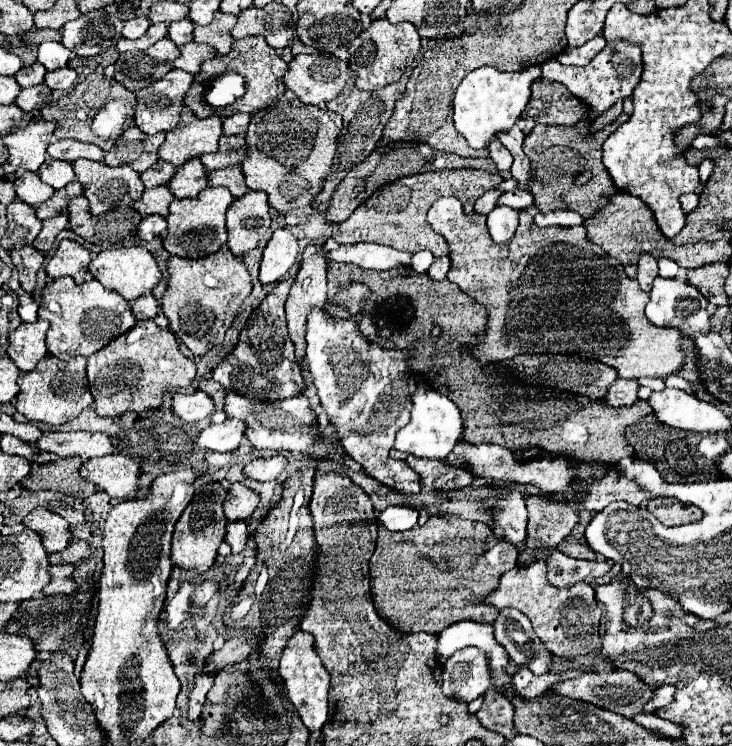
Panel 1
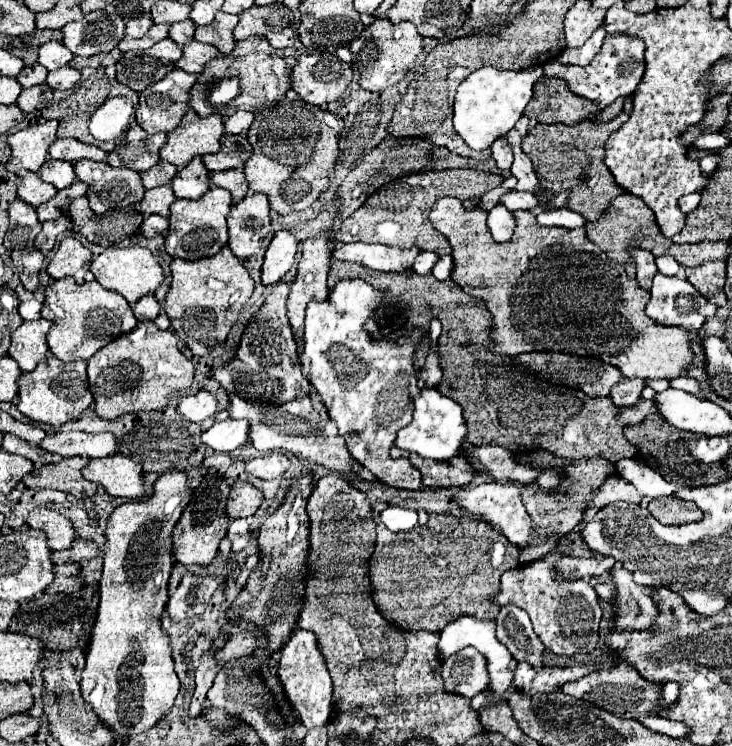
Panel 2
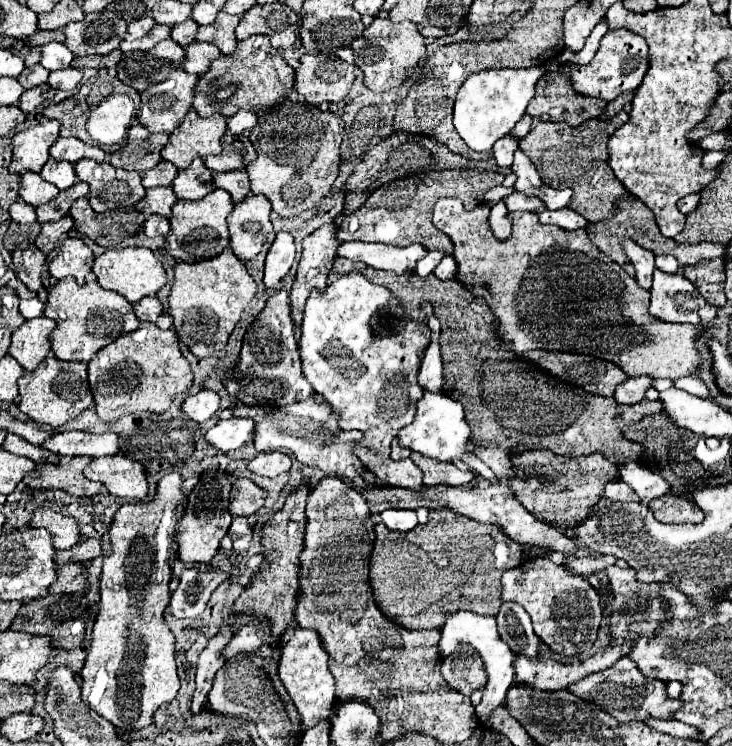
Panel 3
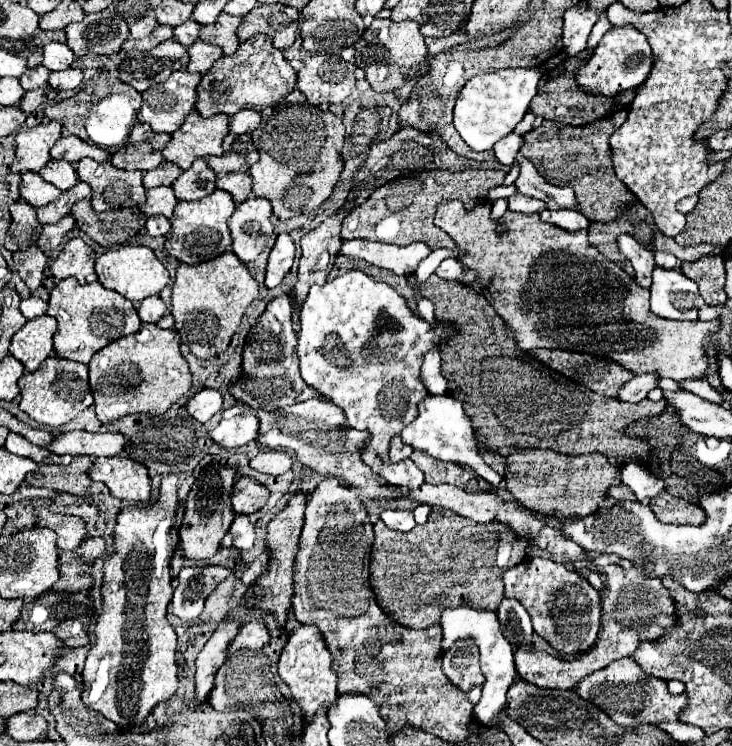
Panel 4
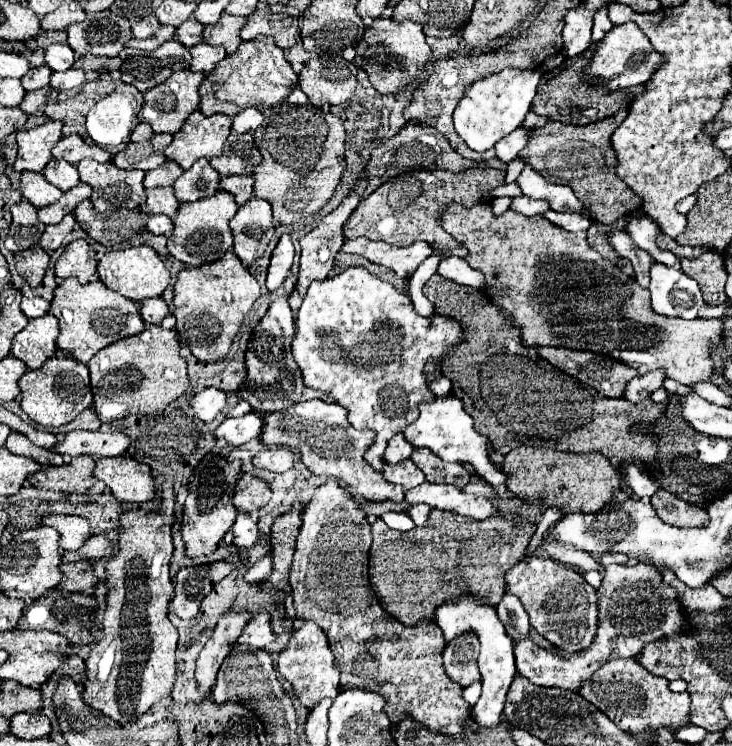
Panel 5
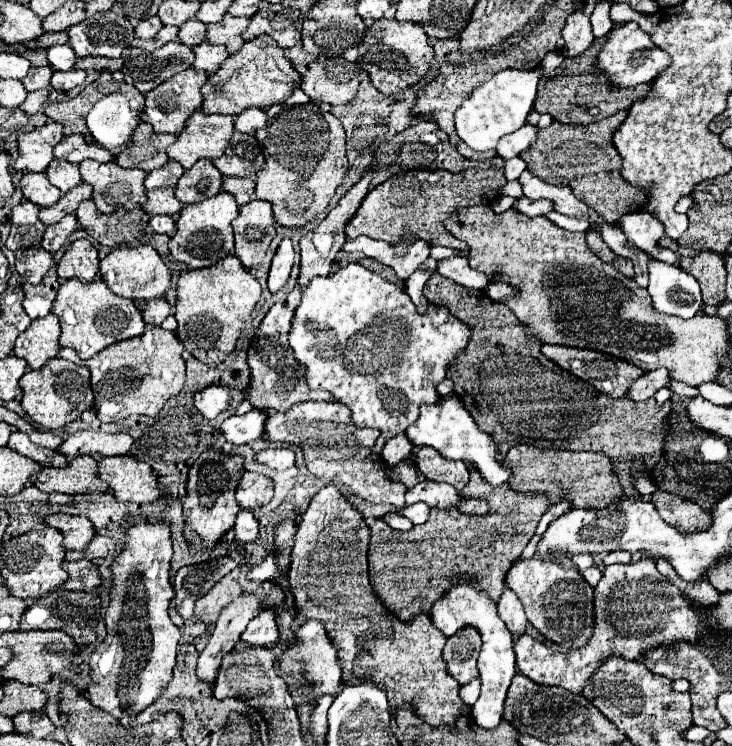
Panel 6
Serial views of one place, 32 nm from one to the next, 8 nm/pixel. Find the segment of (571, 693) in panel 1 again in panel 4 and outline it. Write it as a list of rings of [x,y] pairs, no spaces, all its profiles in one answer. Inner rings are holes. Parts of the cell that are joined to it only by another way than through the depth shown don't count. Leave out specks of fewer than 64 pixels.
[[[620,658],[620,660],[612,662],[608,668],[592,672],[588,678],[580,680],[574,686],[574,692],[580,698],[596,704],[600,710],[604,710],[620,726],[674,722],[674,720],[678,720],[678,714],[684,712],[684,708],[688,704],[684,700],[684,694],[672,696],[668,692],[668,686],[664,680],[644,676],[640,666],[632,658]]]

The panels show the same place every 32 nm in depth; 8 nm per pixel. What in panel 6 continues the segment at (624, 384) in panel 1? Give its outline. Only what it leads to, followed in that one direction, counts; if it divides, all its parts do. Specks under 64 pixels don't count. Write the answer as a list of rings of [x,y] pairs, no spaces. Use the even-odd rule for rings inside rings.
[[[664,368],[652,370],[652,372],[642,374],[638,380],[634,380],[626,396],[628,396],[630,400],[634,400],[634,402],[648,400],[648,398],[652,398],[662,386],[666,386],[668,382],[670,382],[670,376],[668,376],[668,372],[664,372]]]

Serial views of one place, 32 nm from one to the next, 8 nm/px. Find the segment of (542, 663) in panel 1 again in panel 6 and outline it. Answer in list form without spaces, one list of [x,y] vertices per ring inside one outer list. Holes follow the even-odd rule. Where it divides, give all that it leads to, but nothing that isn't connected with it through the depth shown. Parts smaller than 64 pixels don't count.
[[[509,588],[504,590],[504,594],[498,602],[498,616],[502,618],[502,622],[506,624],[506,628],[510,630],[510,634],[514,638],[518,638],[526,632],[526,624],[528,624],[526,612],[518,597]]]

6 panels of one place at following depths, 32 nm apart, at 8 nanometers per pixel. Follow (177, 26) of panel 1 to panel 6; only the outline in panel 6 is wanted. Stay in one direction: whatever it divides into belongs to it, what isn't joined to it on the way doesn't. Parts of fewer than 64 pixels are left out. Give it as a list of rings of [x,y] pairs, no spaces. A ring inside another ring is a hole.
[[[192,18],[180,26],[178,40],[186,46],[196,46],[204,42],[204,32],[206,32],[206,24],[200,24],[200,20]]]

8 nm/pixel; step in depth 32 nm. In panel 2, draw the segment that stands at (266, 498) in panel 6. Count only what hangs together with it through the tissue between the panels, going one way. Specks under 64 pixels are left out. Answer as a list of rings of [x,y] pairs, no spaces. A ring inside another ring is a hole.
[[[234,482],[226,502],[228,518],[248,518],[262,504],[262,494],[248,482]]]

